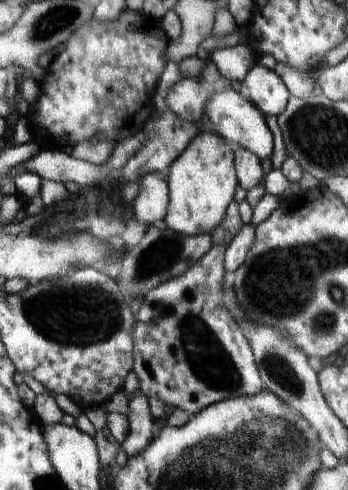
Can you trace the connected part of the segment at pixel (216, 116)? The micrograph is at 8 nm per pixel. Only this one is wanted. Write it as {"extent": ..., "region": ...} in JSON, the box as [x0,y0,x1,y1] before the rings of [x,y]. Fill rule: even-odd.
{"extent":[206,86,272,159],"region":[[[221,86],[216,89],[216,93],[210,95],[206,103],[206,115],[210,123],[214,125],[215,131],[218,131],[222,137],[226,137],[231,142],[252,151],[258,159],[272,159],[272,133],[264,123],[264,117],[260,115],[260,110],[256,113],[256,105],[251,101],[246,101],[242,95],[232,91],[229,87]]]}

